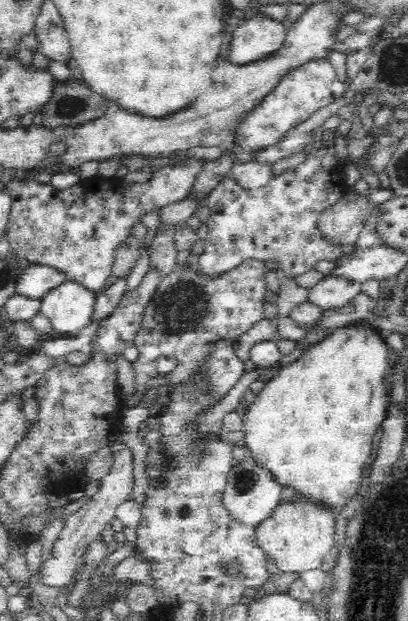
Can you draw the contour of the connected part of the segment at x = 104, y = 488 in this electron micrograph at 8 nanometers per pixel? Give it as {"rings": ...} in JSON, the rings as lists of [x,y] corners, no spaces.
{"rings":[[[128,448],[115,453],[115,463],[111,467],[111,473],[101,479],[100,488],[89,501],[75,513],[67,516],[65,525],[59,536],[53,543],[51,557],[38,567],[38,574],[34,577],[37,583],[45,587],[63,587],[74,581],[73,577],[77,571],[77,563],[81,562],[83,556],[89,550],[89,545],[99,536],[109,521],[115,515],[115,509],[124,501],[130,499],[133,487],[132,481],[137,478],[133,473],[133,455]]]}

